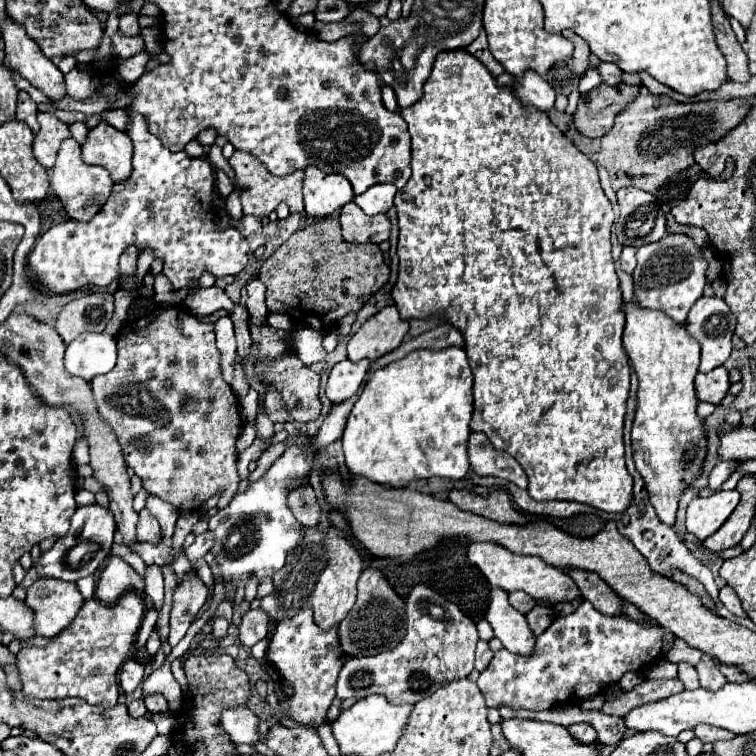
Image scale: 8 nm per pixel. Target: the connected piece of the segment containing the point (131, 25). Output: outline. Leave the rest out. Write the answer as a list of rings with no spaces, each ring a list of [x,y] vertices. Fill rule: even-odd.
[[[133,12],[123,14],[123,16],[119,18],[119,30],[125,32],[127,36],[135,36],[135,34],[141,30],[141,28],[139,28],[139,22],[137,22],[137,16],[135,16]]]

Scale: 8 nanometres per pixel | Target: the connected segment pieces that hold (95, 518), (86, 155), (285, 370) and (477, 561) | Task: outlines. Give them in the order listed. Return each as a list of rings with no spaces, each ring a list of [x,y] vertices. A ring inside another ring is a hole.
[[[87,504],[77,508],[77,512],[71,518],[71,528],[67,536],[59,538],[49,552],[41,554],[37,564],[41,578],[59,578],[67,582],[77,582],[79,578],[93,574],[99,568],[99,564],[109,556],[113,546],[113,534],[115,534],[115,518],[109,508],[103,508],[99,504]]]
[[[99,122],[93,130],[89,130],[81,150],[83,160],[109,170],[113,182],[125,180],[131,172],[131,140],[125,136],[125,132],[107,122]]]
[[[293,352],[271,364],[265,374],[265,384],[275,386],[287,404],[295,422],[311,422],[321,414],[319,384],[321,376],[307,368]]]
[[[471,544],[467,558],[473,566],[477,566],[485,578],[489,580],[491,586],[503,588],[507,592],[513,590],[523,590],[527,592],[531,598],[547,602],[547,604],[559,604],[559,602],[573,602],[577,598],[583,598],[577,584],[571,580],[569,574],[561,572],[559,568],[547,564],[543,558],[535,558],[535,556],[519,556],[513,554],[505,548],[501,548],[499,544]]]

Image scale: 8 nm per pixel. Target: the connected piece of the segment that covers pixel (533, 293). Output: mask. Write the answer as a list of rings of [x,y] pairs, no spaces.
[[[465,50],[441,52],[433,64],[433,72],[423,86],[423,98],[407,110],[399,112],[411,134],[411,178],[395,196],[399,216],[399,278],[393,286],[393,300],[401,318],[441,316],[453,324],[465,338],[465,352],[475,376],[473,398],[475,410],[471,420],[473,432],[483,432],[495,450],[513,456],[529,478],[527,492],[533,500],[573,500],[589,504],[605,512],[623,512],[633,500],[633,478],[625,468],[623,456],[623,422],[629,398],[629,358],[621,344],[625,314],[621,312],[621,290],[611,256],[611,224],[615,220],[611,202],[599,184],[597,166],[563,136],[545,112],[527,108],[517,100],[511,88],[499,88],[489,70]]]

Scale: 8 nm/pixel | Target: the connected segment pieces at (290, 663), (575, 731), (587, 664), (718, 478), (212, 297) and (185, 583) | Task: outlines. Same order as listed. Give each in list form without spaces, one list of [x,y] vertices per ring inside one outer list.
[[[301,610],[291,620],[277,624],[277,630],[269,642],[267,660],[273,664],[277,674],[293,686],[293,696],[289,698],[291,720],[301,724],[323,724],[327,720],[327,708],[335,698],[335,684],[343,666],[337,630],[323,632],[313,622],[313,612]]]
[[[573,724],[571,728],[569,728],[569,732],[577,738],[577,740],[581,740],[581,742],[589,742],[589,744],[593,744],[593,742],[597,742],[597,732],[595,732],[595,728],[591,726],[591,724]]]
[[[583,602],[571,616],[559,616],[553,620],[553,624],[541,634],[537,652],[533,656],[517,656],[511,654],[509,650],[499,650],[495,652],[491,664],[481,672],[477,686],[481,694],[487,700],[489,708],[499,708],[499,706],[509,706],[513,710],[549,710],[555,706],[555,702],[567,702],[579,698],[585,700],[593,694],[601,694],[609,684],[619,682],[625,672],[637,672],[639,668],[645,668],[661,656],[661,632],[663,628],[647,620],[645,624],[639,624],[627,616],[603,616],[598,610],[593,608],[593,604]]]
[[[719,462],[719,464],[711,470],[711,474],[709,474],[709,488],[711,488],[711,490],[717,490],[717,488],[729,478],[729,474],[731,474],[731,464],[733,464],[733,462]]]
[[[211,286],[211,288],[187,294],[183,304],[189,308],[189,312],[193,316],[207,316],[207,314],[213,314],[215,310],[231,312],[233,306],[235,306],[229,300],[229,296],[221,288],[217,288],[217,286]]]
[[[189,576],[177,584],[175,596],[173,596],[173,610],[171,610],[171,632],[169,632],[169,644],[177,646],[177,642],[185,636],[187,628],[203,608],[207,598],[207,588],[203,586],[201,578]]]

